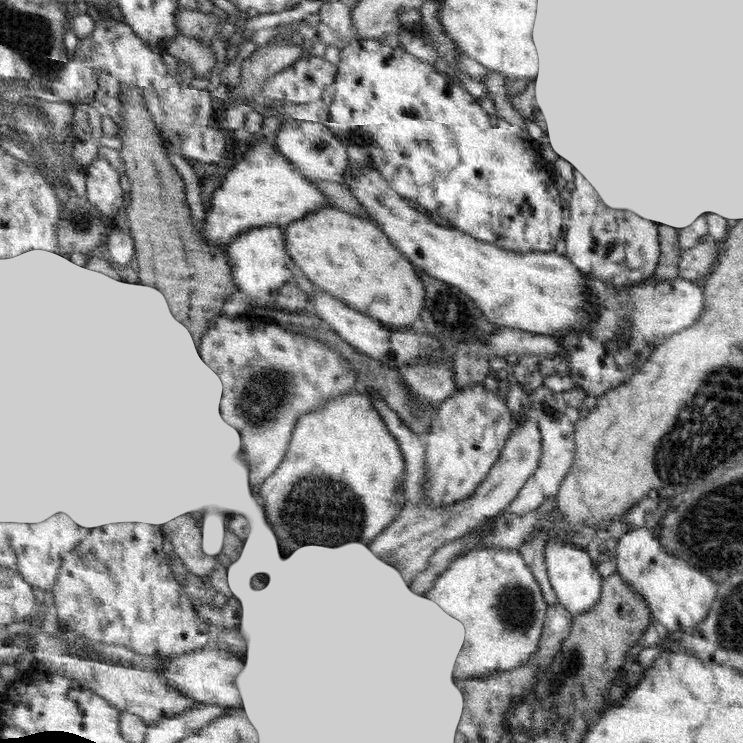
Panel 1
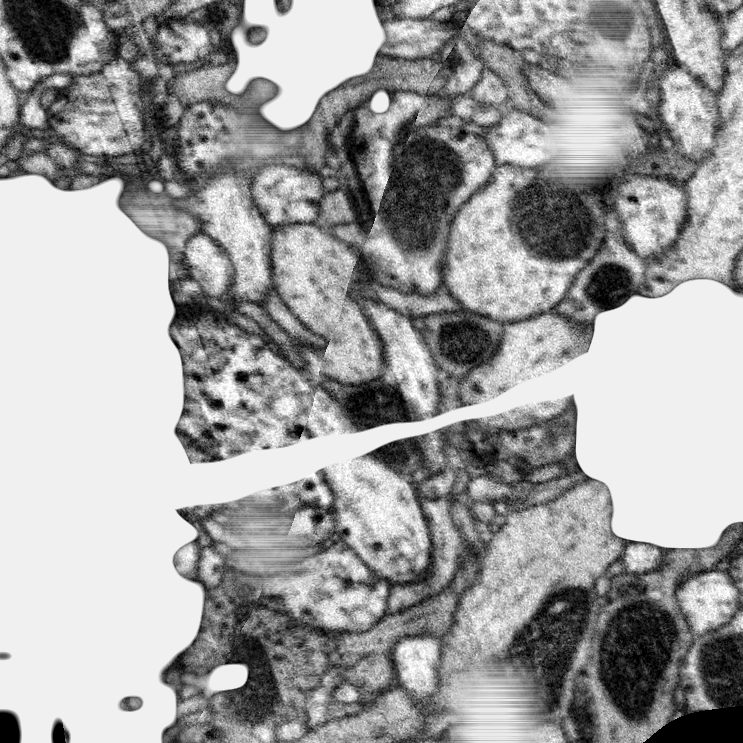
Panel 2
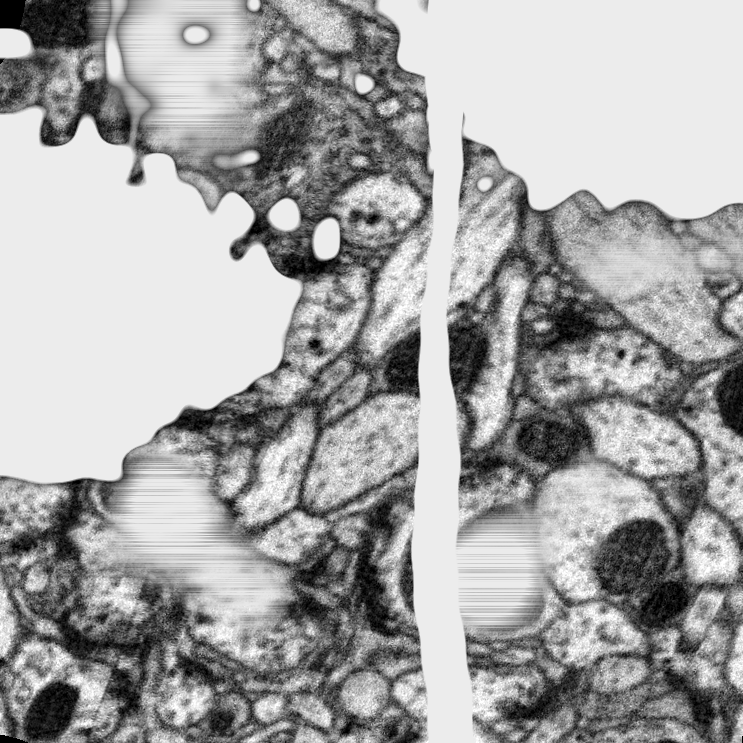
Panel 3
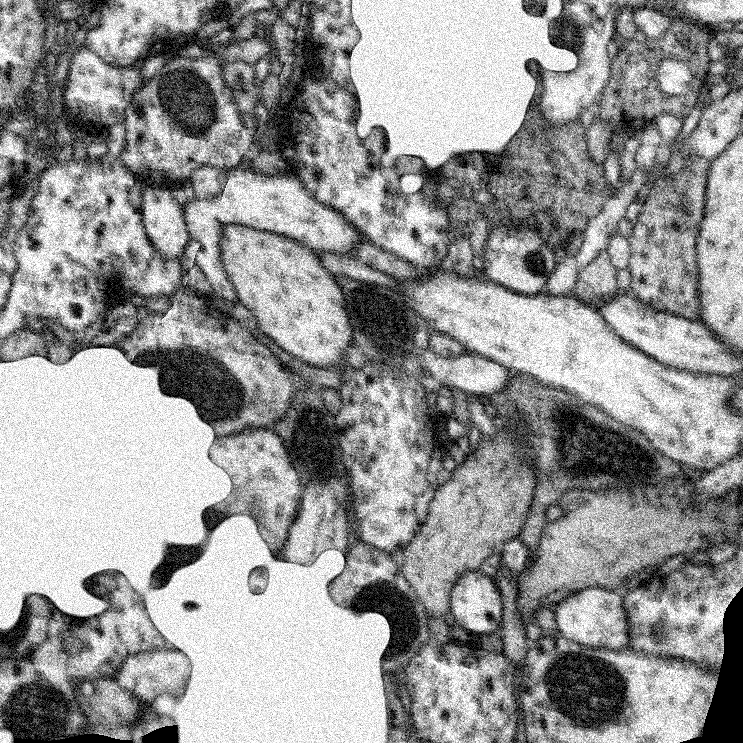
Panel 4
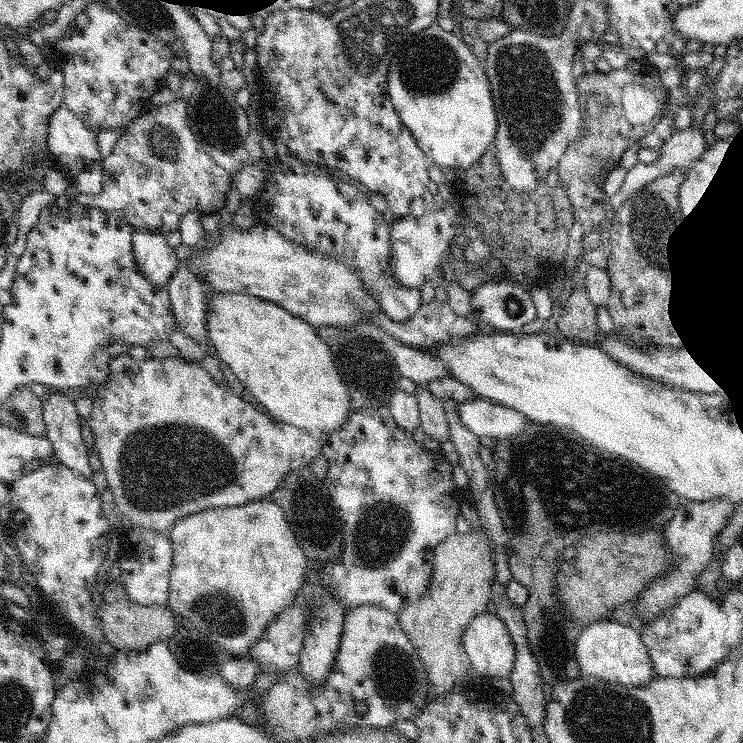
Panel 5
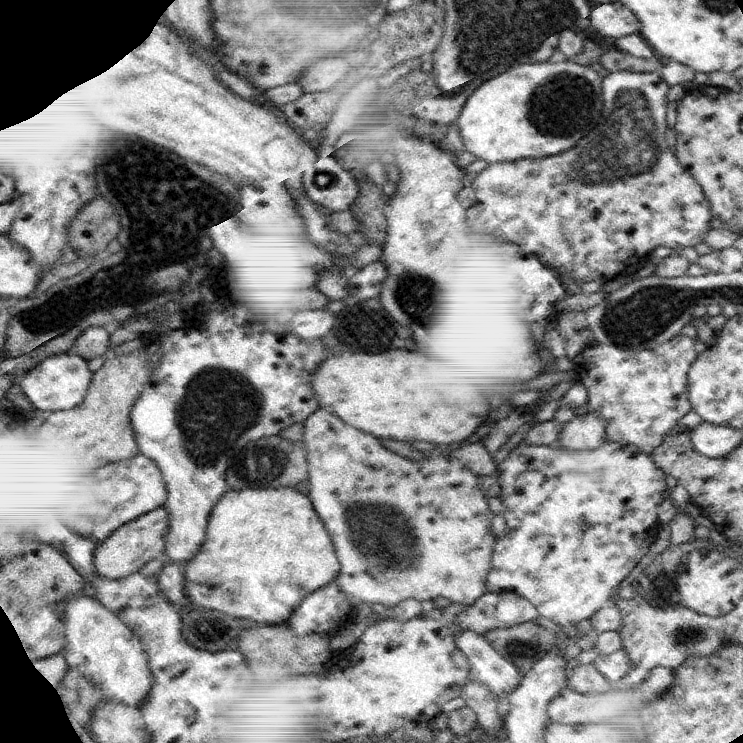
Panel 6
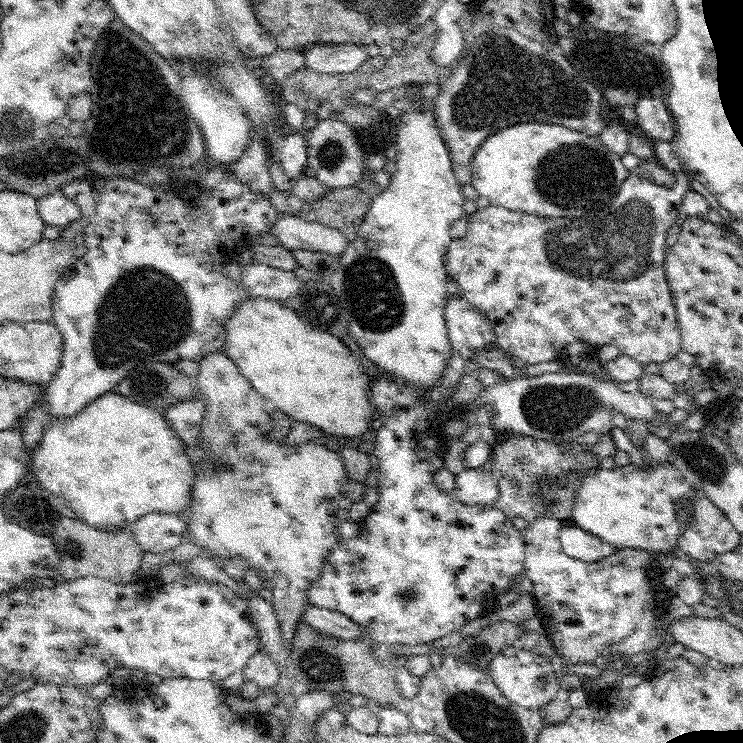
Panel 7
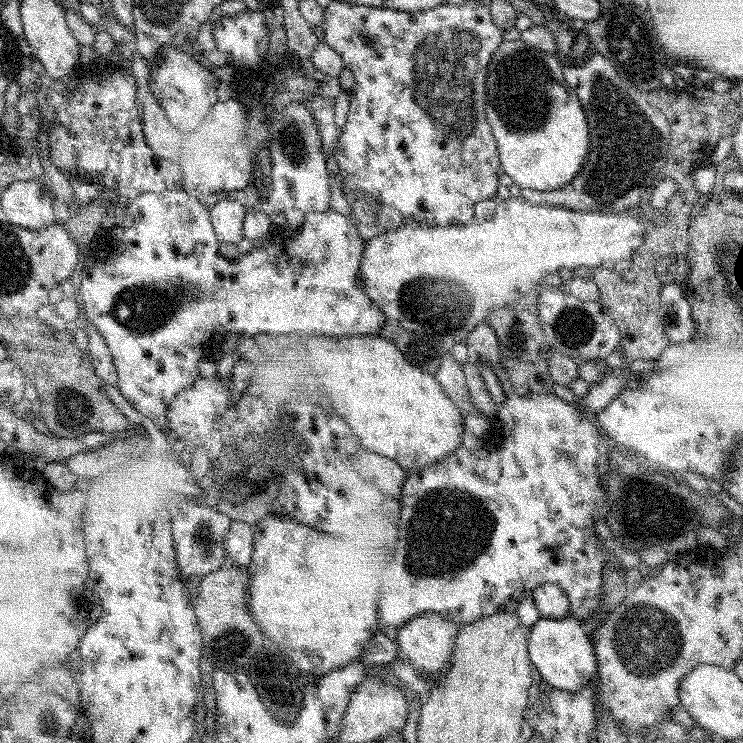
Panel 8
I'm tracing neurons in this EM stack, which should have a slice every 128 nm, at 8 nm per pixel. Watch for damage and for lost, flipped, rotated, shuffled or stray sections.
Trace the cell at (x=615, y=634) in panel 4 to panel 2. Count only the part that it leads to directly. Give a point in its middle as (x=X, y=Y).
(x=709, y=602)

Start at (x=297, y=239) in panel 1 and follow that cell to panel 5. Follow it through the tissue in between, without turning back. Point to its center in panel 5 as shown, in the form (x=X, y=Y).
(x=281, y=360)

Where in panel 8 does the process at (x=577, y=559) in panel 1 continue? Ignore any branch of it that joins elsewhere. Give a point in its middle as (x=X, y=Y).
(x=561, y=650)

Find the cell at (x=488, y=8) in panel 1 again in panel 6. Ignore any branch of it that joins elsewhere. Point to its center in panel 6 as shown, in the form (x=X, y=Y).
(x=537, y=110)

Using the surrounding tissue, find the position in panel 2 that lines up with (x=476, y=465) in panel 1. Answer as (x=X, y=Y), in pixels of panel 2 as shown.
(x=532, y=412)

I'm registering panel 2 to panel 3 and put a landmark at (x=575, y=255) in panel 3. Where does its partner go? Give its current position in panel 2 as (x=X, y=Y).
(x=506, y=549)

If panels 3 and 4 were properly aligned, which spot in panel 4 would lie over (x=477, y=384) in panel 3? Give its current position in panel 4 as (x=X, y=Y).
(x=352, y=349)

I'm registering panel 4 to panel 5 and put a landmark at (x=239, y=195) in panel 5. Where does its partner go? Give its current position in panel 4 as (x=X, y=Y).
(x=270, y=132)

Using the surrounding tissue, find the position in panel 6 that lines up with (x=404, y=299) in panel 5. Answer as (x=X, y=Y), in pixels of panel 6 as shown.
(x=394, y=262)

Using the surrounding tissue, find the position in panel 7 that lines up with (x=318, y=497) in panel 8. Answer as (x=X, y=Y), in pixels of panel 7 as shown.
(x=198, y=436)

